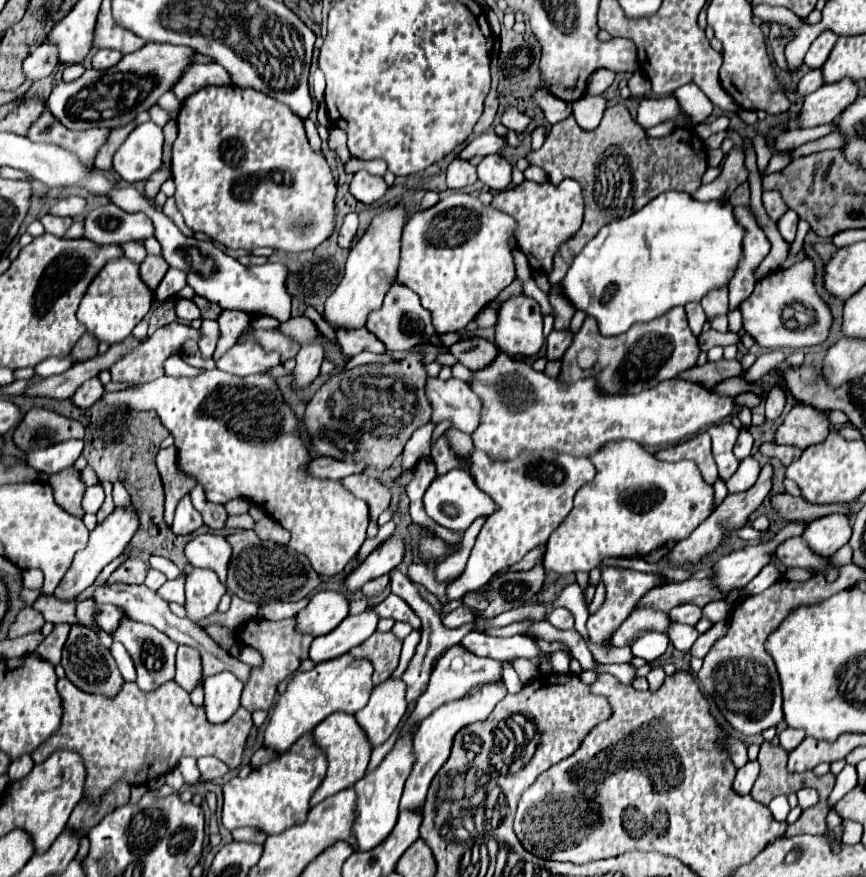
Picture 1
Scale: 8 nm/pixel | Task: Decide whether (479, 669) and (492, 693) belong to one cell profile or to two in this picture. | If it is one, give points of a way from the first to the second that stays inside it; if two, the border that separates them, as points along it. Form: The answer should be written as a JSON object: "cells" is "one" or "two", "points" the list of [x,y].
{"cells":"two","points":[[482,686],[502,681]]}

